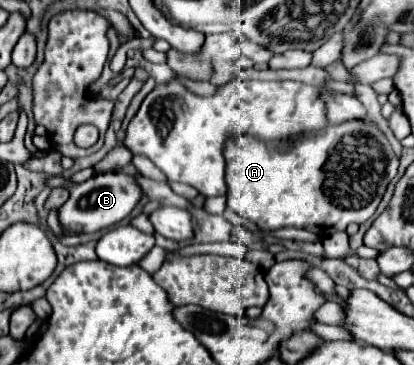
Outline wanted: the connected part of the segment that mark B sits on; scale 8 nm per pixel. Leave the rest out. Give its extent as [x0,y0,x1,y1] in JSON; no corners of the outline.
[58,173,140,233]

